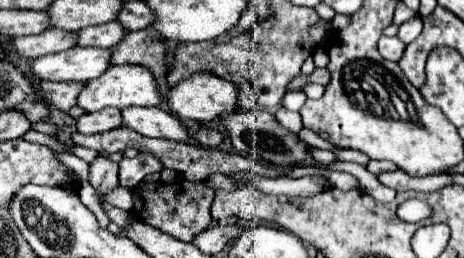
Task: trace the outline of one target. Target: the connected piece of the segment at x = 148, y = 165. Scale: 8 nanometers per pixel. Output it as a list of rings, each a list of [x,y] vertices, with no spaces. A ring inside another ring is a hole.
[[[138,153],[134,159],[120,159],[118,165],[120,165],[118,181],[120,181],[120,187],[126,187],[126,189],[134,189],[144,177],[164,169],[162,163],[148,153]]]

